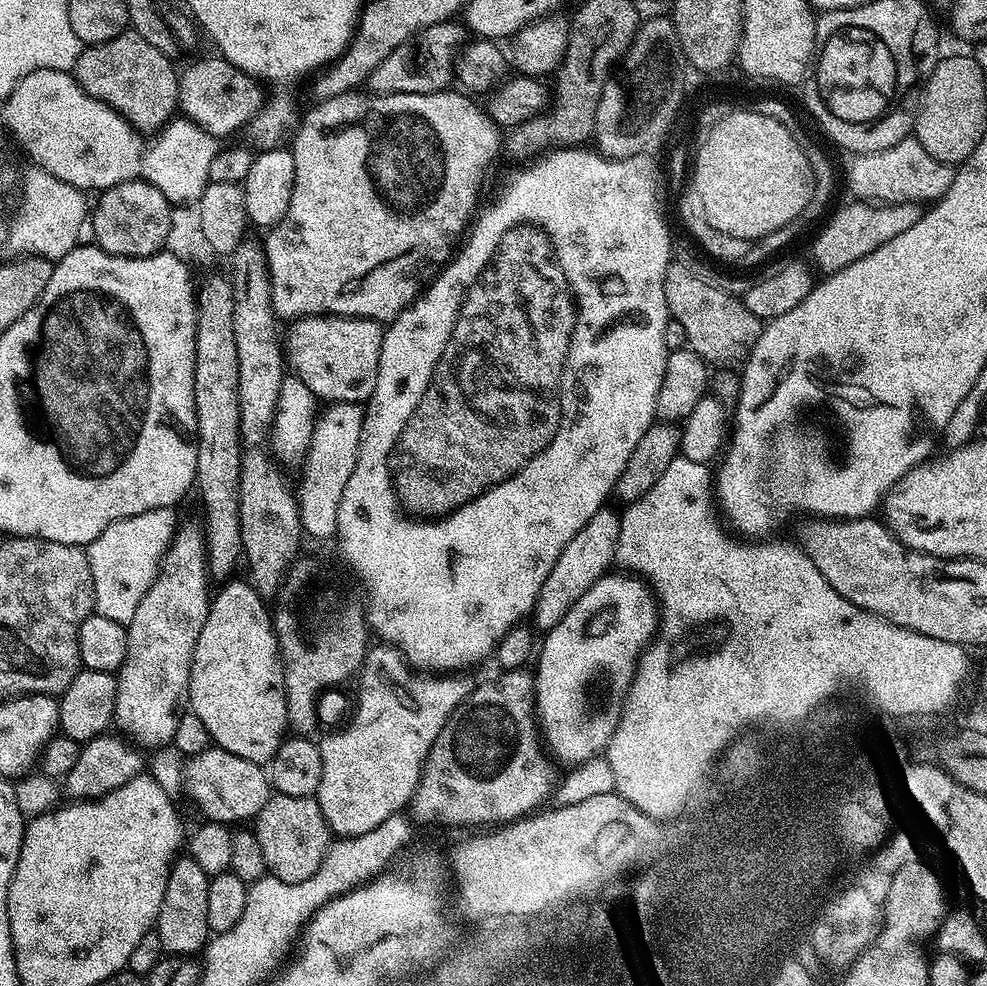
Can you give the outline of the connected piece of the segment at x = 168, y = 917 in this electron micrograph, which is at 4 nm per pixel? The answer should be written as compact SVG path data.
M187 854L181 855L173 863L166 882L166 894L162 898L160 913L154 925L165 953L181 958L192 958L203 953L210 939L206 922L206 890L209 879L202 866L198 866L198 862L194 862Z

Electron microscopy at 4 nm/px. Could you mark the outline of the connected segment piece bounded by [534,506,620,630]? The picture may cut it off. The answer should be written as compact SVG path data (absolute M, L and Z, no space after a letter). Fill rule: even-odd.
M605 506L598 514L594 514L594 518L590 518L590 522L586 522L586 526L582 526L582 530L574 534L574 538L570 538L566 550L558 554L554 570L550 570L546 582L542 582L542 590L538 590L534 609L537 629L540 627L541 630L547 630L562 622L562 618L574 606L574 602L578 602L578 598L582 598L582 594L586 594L586 590L590 590L594 582L604 577L611 569L608 567L613 567L620 533L620 512L611 512L610 509L611 507Z

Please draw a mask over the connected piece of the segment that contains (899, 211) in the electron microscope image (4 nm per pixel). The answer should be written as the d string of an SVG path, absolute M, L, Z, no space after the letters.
M852 202L845 208L833 211L831 216L837 225L832 224L832 232L815 233L813 242L813 256L815 267L821 268L824 274L831 274L850 266L850 262L858 262L858 258L866 258L878 246L890 242L890 238L898 238L898 234L910 230L914 222L918 222L922 215L919 203L879 203L879 202Z

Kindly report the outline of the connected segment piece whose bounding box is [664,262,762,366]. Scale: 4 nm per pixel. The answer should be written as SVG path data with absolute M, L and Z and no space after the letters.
M669 263L664 275L664 293L669 317L682 322L682 330L686 330L687 347L705 362L720 364L716 366L727 365L724 364L727 360L743 361L758 342L762 321L747 309L741 297L720 291L715 283L707 284L702 277L676 263Z

